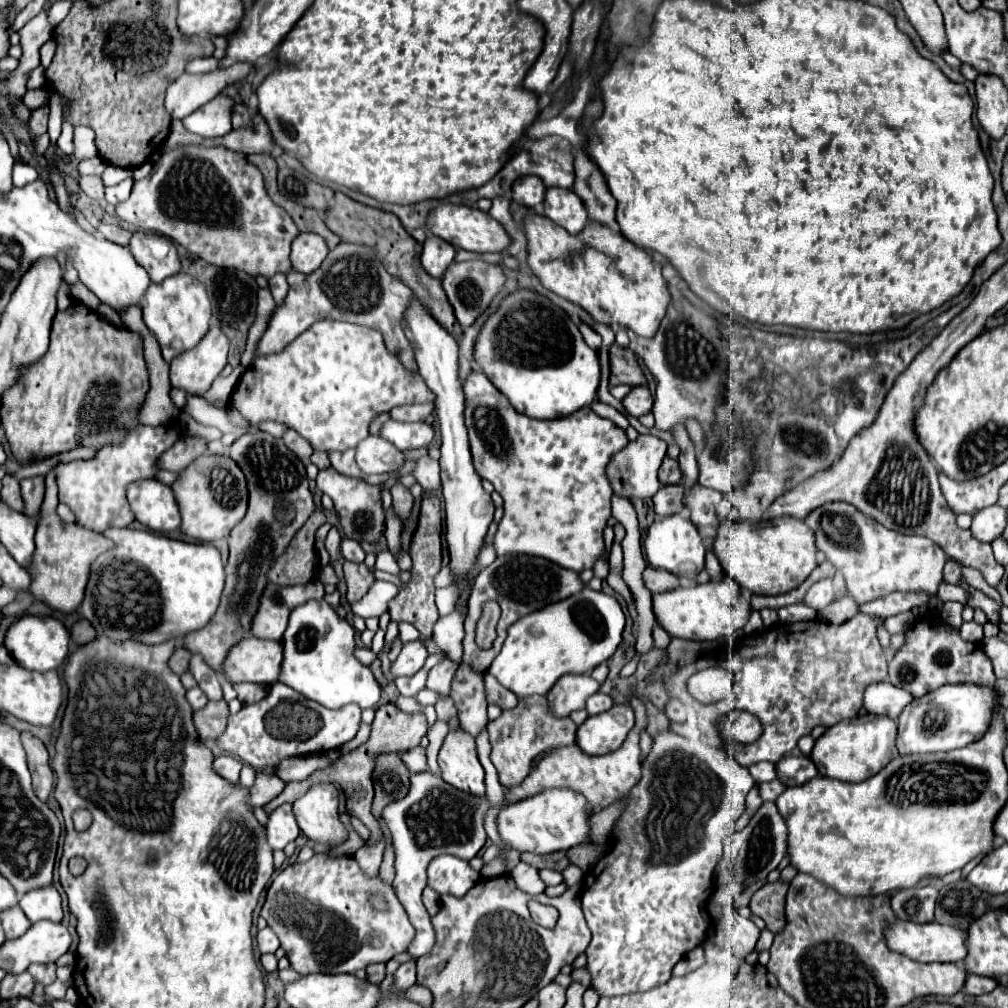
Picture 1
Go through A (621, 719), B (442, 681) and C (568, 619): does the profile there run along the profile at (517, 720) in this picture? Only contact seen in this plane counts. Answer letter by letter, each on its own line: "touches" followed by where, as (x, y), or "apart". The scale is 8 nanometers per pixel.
A: touches (575, 735)
B: apart
C: touches (533, 695)

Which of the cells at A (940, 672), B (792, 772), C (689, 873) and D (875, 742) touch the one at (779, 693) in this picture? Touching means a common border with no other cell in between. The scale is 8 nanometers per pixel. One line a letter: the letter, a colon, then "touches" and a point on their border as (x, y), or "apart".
A: touches (886, 668)
B: touches (784, 757)
C: touches (735, 758)
D: touches (844, 719)

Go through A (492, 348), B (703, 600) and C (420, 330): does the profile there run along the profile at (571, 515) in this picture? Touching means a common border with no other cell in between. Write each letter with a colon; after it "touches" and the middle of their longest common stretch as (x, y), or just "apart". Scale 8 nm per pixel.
A: touches (520, 411)
B: apart
C: touches (467, 432)

